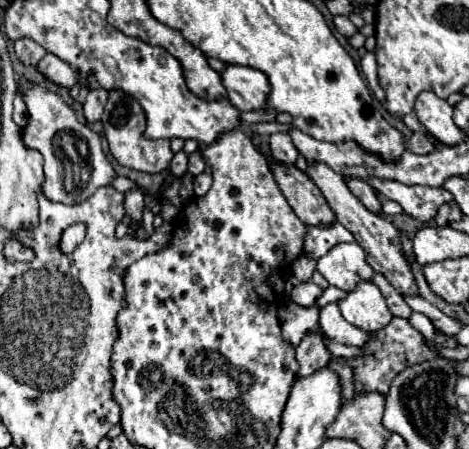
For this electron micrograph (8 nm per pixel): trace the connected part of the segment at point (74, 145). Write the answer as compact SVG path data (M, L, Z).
M19 79L19 93L27 105L27 125L23 127L23 143L27 149L35 149L43 155L45 181L43 195L49 201L75 205L91 197L99 187L109 185L115 171L101 149L101 137L87 125L77 121L75 111L53 91L37 85L29 79Z

